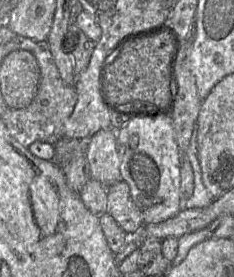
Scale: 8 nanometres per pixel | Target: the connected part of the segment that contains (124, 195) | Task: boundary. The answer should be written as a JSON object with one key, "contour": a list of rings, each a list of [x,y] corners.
{"contour":[[[124,180],[107,187],[106,212],[128,235],[137,234],[143,227],[142,213],[134,204],[130,187]]]}

